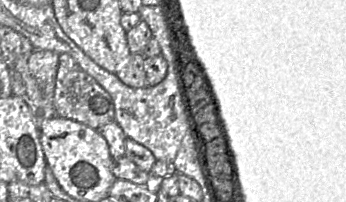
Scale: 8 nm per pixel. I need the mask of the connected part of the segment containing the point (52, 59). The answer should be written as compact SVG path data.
M34 50L28 59L30 73L45 96L54 99L59 54L49 50Z

